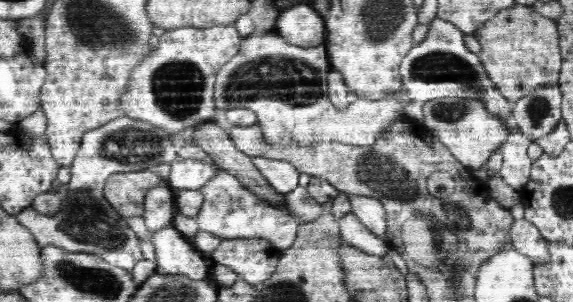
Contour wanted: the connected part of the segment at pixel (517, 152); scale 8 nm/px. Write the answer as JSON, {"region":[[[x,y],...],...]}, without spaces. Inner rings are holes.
{"region":[[[513,126],[507,141],[502,145],[503,163],[499,173],[504,181],[514,189],[520,190],[530,179],[531,166],[534,161],[530,160],[526,151],[532,142],[529,136]]]}

